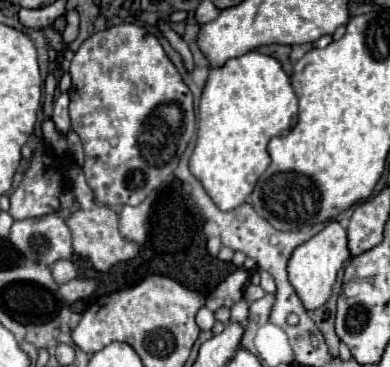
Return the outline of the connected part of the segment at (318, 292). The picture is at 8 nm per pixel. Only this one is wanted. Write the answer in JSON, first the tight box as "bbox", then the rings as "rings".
{"bbox":[288,220,350,310],"rings":[[[330,220],[324,230],[320,230],[316,236],[312,236],[292,252],[292,258],[288,262],[288,278],[306,310],[316,310],[330,298],[336,274],[348,258],[350,254],[346,248],[346,230],[336,220]]]}

